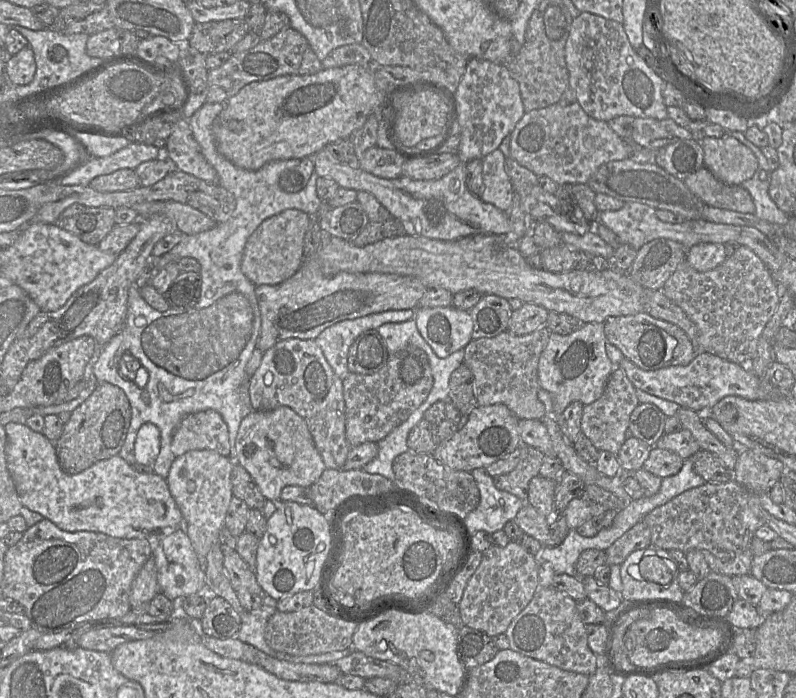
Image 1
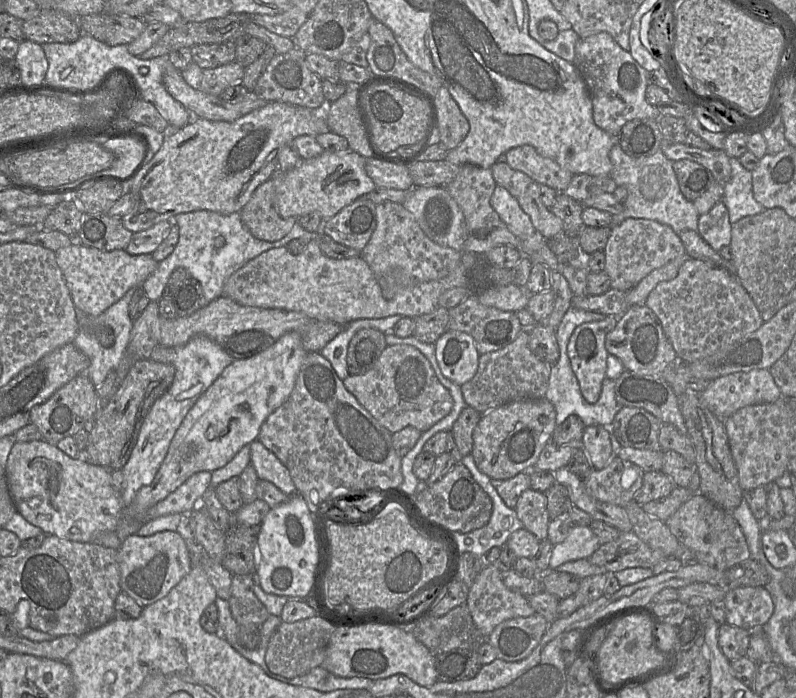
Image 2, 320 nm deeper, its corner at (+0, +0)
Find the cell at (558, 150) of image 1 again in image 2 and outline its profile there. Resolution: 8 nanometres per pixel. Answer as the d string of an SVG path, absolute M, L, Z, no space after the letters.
M531 145L512 148L505 156L506 163L512 169L525 173L539 184L549 186L558 193L563 193L575 175L554 160L539 154Z

